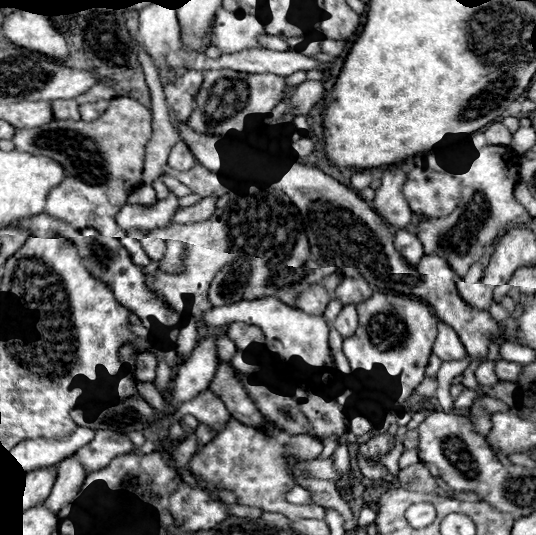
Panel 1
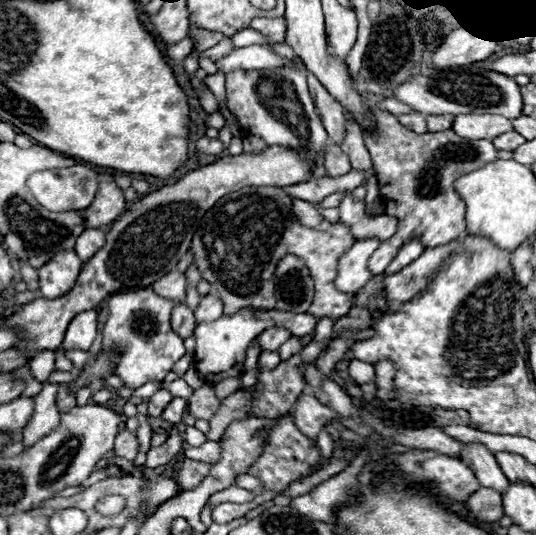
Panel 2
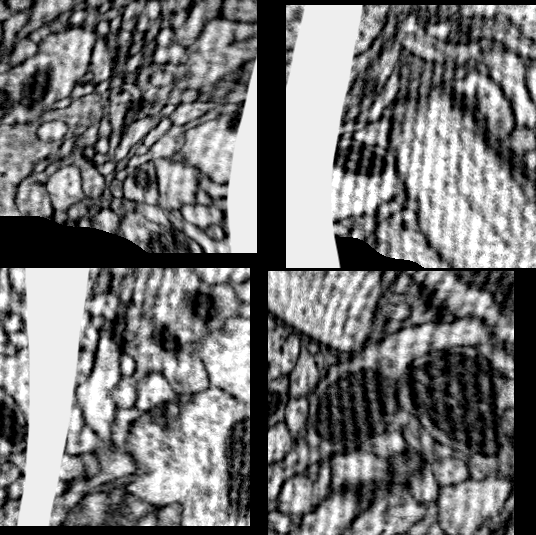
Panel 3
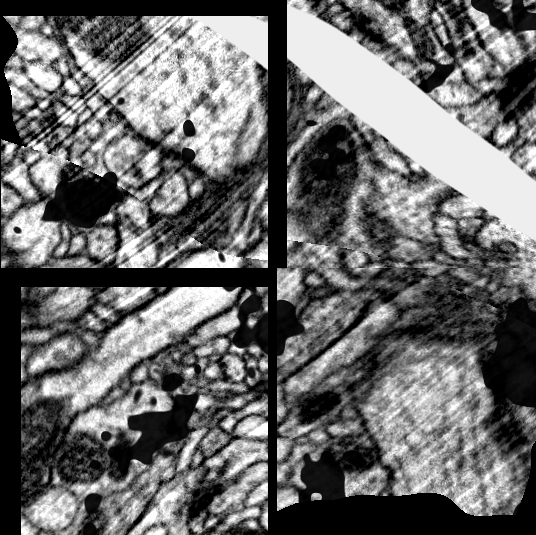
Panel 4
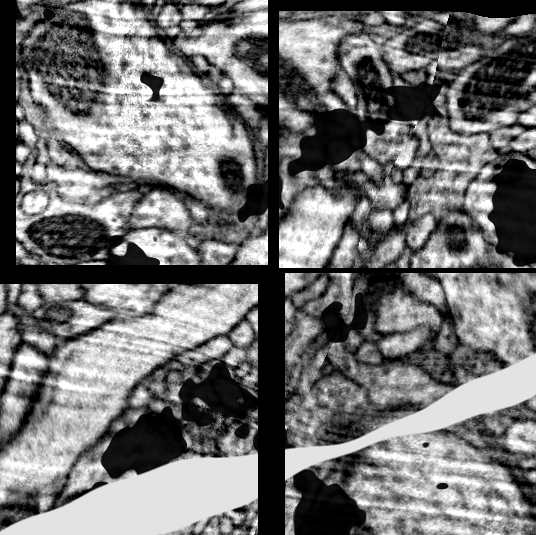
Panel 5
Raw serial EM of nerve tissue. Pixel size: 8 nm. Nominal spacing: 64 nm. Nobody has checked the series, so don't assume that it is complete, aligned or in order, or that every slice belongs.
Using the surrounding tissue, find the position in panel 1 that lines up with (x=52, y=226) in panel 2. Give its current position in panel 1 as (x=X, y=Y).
(x=447, y=233)

